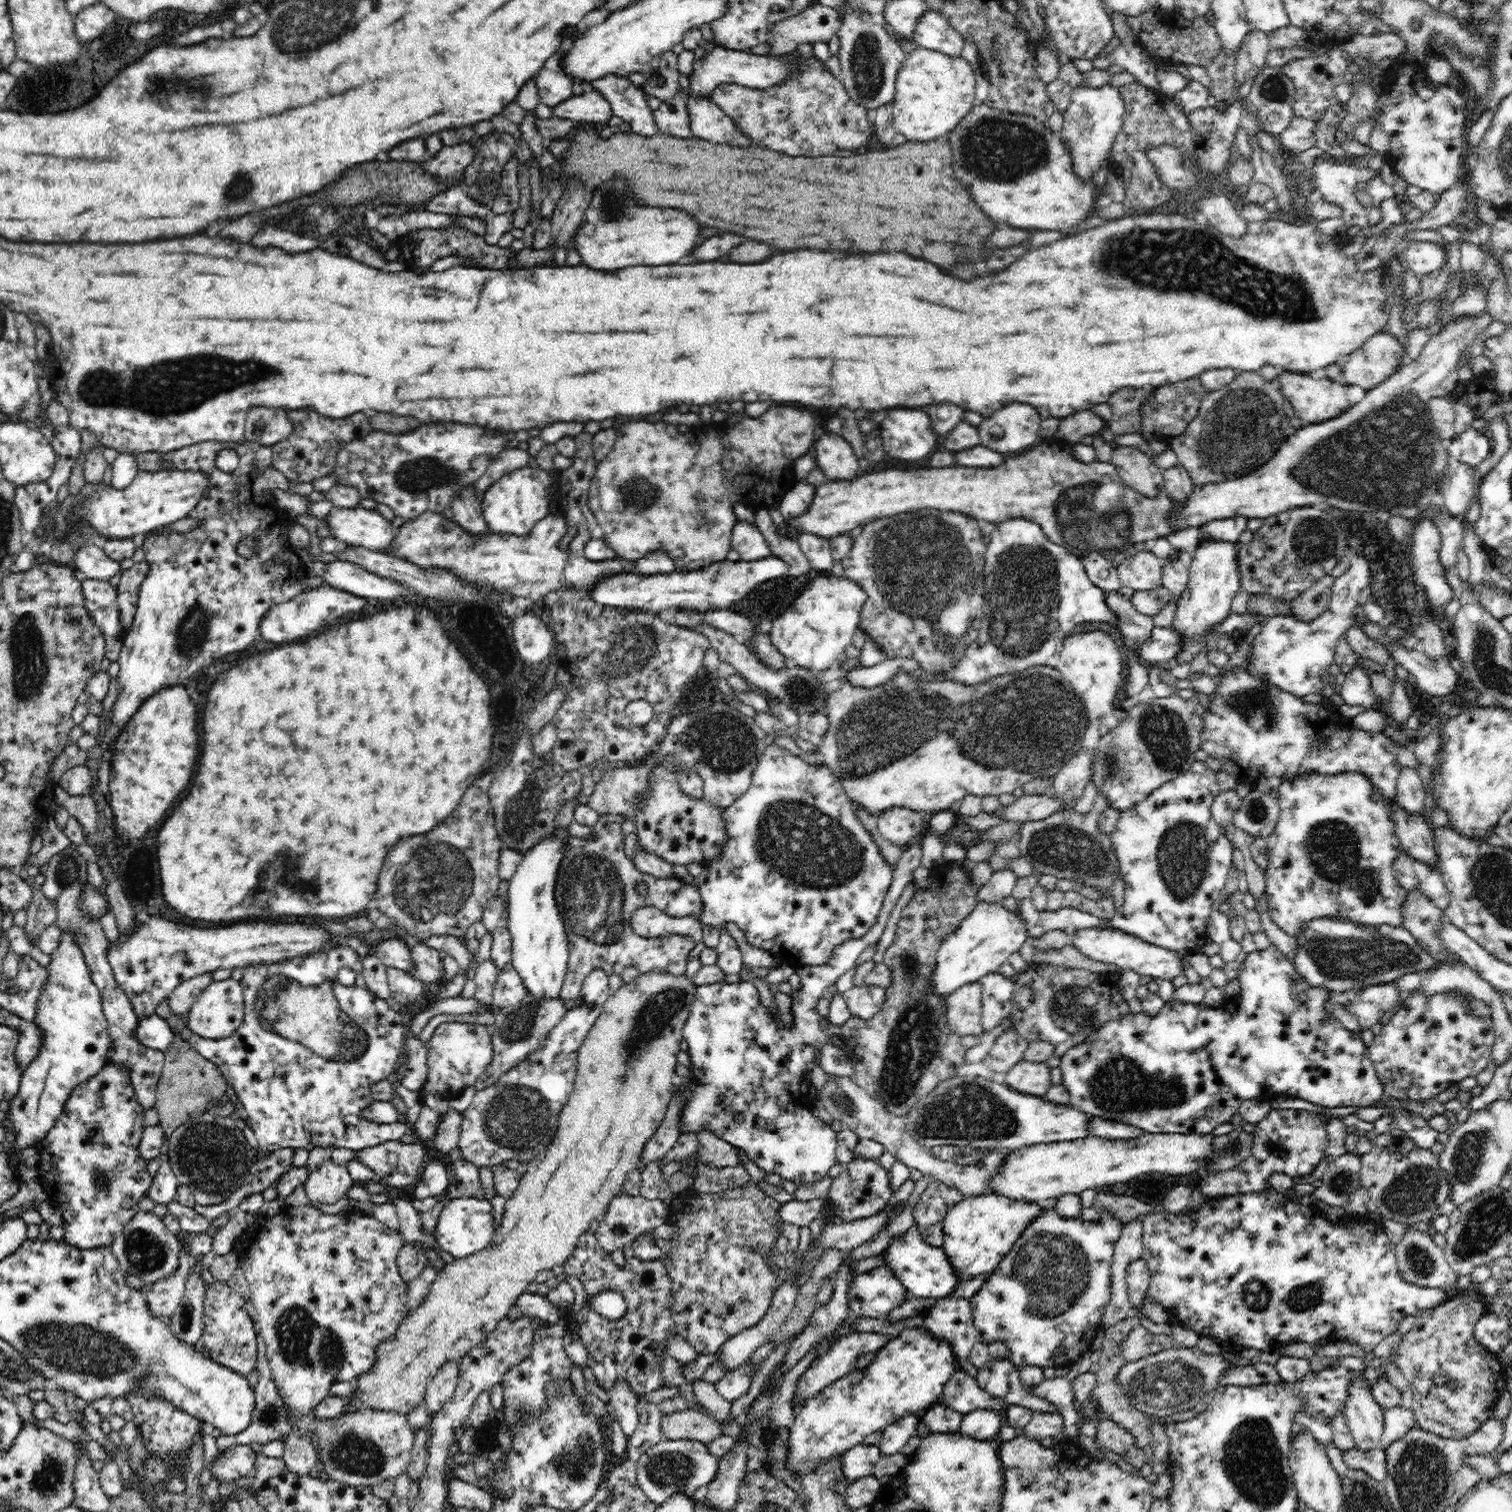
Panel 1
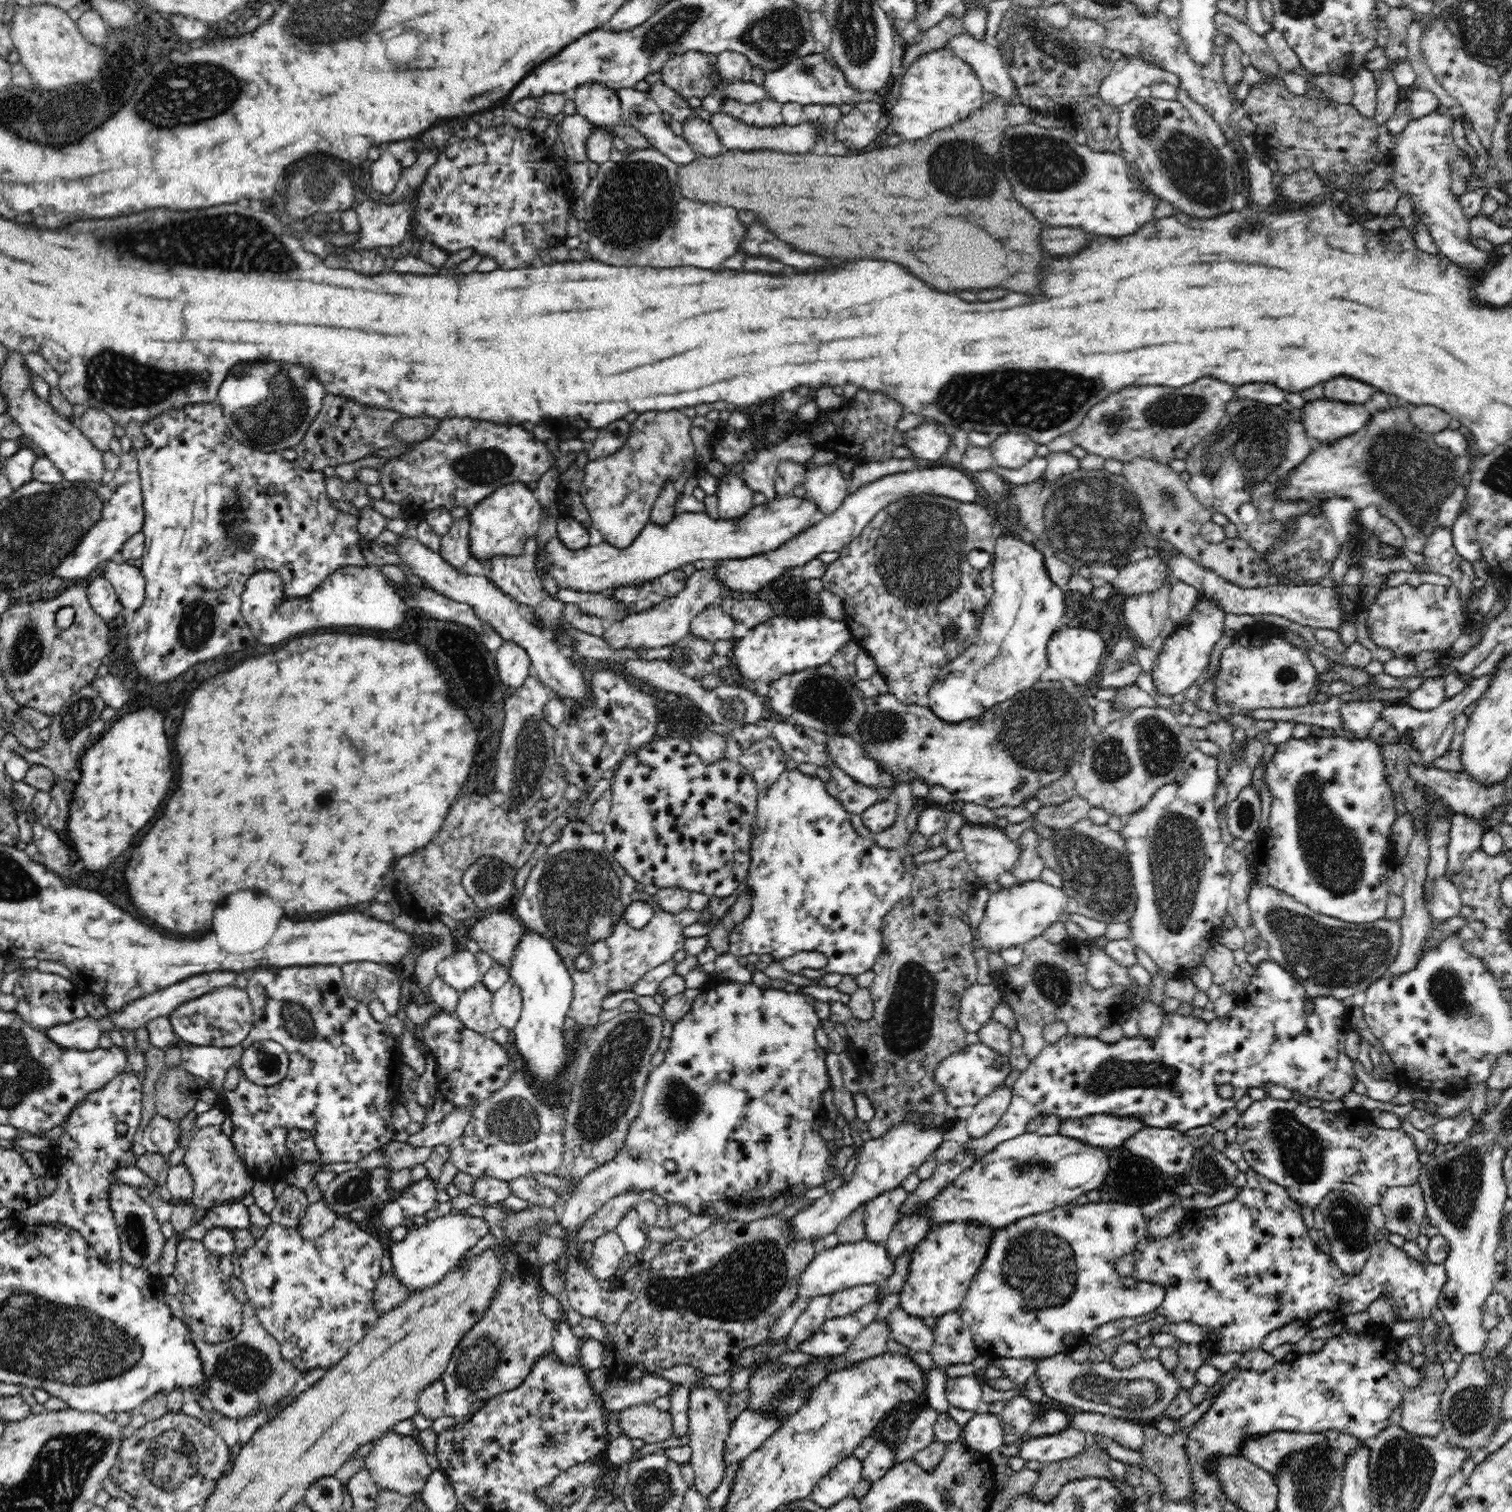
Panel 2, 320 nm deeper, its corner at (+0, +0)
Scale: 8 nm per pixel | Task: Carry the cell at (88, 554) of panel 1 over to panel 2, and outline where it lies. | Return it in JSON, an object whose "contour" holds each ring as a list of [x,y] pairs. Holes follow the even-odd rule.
{"contour":[[[110,560],[101,566],[99,573],[114,586],[126,613],[132,614],[143,605],[146,581],[141,568],[127,565],[126,562],[118,565]]]}

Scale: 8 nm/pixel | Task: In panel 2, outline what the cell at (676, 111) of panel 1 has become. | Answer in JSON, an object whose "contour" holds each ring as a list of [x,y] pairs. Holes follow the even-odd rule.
{"contour":[[[693,116],[691,119],[685,120],[683,127],[683,138],[698,155],[715,157],[726,151],[711,124],[701,119],[700,116]]]}

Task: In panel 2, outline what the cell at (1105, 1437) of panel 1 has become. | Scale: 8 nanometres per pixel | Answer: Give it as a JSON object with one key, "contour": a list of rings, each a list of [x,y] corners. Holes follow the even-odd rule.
{"contour":[[[1091,1441],[1091,1445],[1080,1454],[1044,1465],[1038,1480],[1027,1493],[1032,1502],[1048,1503],[1067,1482],[1086,1477],[1113,1478],[1108,1467],[1111,1455],[1102,1446]]]}

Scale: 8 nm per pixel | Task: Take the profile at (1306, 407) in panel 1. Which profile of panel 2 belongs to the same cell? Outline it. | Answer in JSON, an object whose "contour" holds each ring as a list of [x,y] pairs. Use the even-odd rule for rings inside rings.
{"contour":[[[1316,400],[1308,402],[1302,410],[1301,420],[1315,444],[1331,445],[1366,426],[1374,408]]]}

